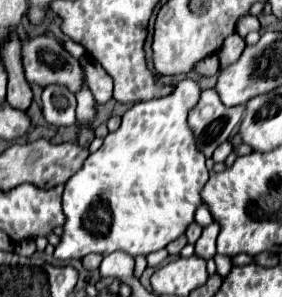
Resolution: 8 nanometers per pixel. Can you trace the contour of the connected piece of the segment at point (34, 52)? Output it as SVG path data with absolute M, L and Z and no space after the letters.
M50 36L22 38L22 66L28 84L62 84L78 92L82 84L82 66L72 58L58 40Z

